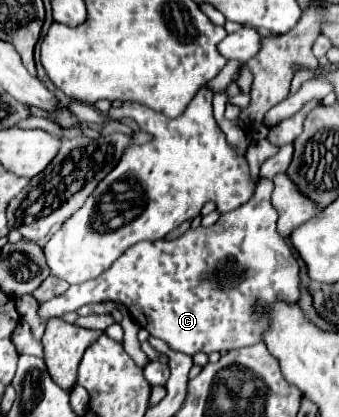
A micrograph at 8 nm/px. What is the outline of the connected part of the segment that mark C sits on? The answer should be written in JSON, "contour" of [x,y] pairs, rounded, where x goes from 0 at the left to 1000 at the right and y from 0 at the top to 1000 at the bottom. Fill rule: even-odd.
{"contour":[[[764,429],[752,468],[735,487],[652,511],[634,540],[599,549],[558,549],[516,578],[416,578],[375,597],[304,659],[268,669],[268,679],[209,683],[186,707],[133,722],[115,741],[127,765],[180,760],[186,751],[227,746],[257,727],[298,727],[298,722],[363,722],[398,765],[398,775],[440,794],[440,803],[481,813],[504,837],[540,842],[552,851],[575,851],[581,842],[628,847],[658,837],[705,837],[735,832],[770,818],[770,799],[782,794],[788,775],[776,765],[752,765],[740,755],[740,731],[758,722],[770,727],[811,727],[847,722],[876,727],[888,712],[888,664],[882,664],[882,626],[841,583],[841,573],[817,559],[811,530],[817,506],[799,492],[799,429]]]}

